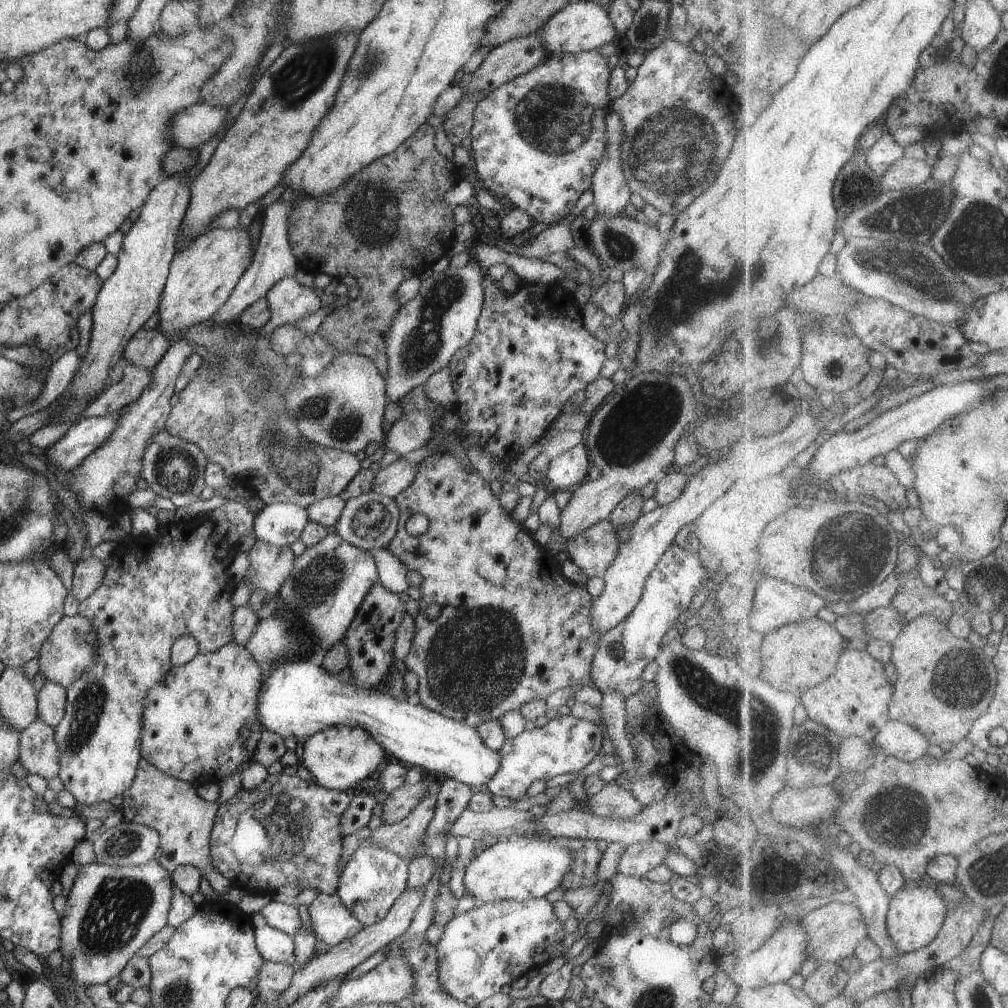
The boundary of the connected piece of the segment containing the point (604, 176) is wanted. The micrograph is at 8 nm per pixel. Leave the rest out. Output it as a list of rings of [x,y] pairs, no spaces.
[[[608,111],[605,116],[605,133],[607,145],[602,160],[594,171],[591,189],[594,194],[593,203],[596,204],[597,215],[611,217],[623,214],[624,207],[630,202],[631,190],[623,173],[622,143],[623,122],[616,111]]]

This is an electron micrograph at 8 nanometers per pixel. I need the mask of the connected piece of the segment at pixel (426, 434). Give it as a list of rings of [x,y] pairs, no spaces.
[[[427,412],[404,413],[390,430],[385,432],[382,448],[385,448],[387,452],[394,451],[399,456],[404,456],[412,450],[427,446],[432,435],[437,432],[432,421]]]

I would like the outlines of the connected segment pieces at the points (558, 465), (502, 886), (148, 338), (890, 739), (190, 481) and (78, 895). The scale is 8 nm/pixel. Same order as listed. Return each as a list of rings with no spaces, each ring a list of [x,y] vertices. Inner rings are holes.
[[[583,444],[575,446],[549,462],[542,480],[550,487],[551,493],[567,491],[584,478],[588,478],[588,453]]]
[[[514,835],[480,850],[470,862],[466,862],[463,879],[465,892],[474,898],[476,906],[495,903],[497,900],[524,902],[542,898],[560,887],[572,861],[571,850],[562,847],[557,840],[543,841],[540,836]]]
[[[142,327],[127,342],[123,350],[122,361],[128,365],[151,371],[160,362],[170,346],[170,340],[157,328],[145,330]]]
[[[891,720],[889,724],[875,742],[889,755],[901,761],[914,762],[928,754],[930,739],[918,727],[902,721]]]
[[[164,428],[151,438],[142,462],[141,477],[148,482],[150,489],[157,495],[170,498],[177,508],[188,506],[199,498],[205,486],[204,469],[208,462],[195,444],[173,437]]]
[[[156,859],[141,865],[114,866],[91,862],[80,865],[73,880],[61,918],[60,952],[71,966],[67,978],[70,985],[92,986],[106,985],[110,978],[118,976],[124,970],[130,958],[168,922],[168,913],[173,897],[173,880]]]

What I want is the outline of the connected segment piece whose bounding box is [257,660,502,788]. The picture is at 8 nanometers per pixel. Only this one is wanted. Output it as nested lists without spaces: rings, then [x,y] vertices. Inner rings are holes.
[[[317,660],[285,661],[273,666],[269,675],[263,678],[257,698],[257,719],[264,729],[276,732],[287,738],[308,738],[317,732],[331,726],[348,725],[362,727],[379,742],[388,754],[388,760],[396,760],[407,767],[418,768],[424,774],[444,774],[448,779],[454,779],[472,788],[480,788],[498,772],[501,765],[501,754],[492,750],[480,738],[476,727],[468,726],[463,721],[455,721],[428,710],[414,699],[400,701],[390,696],[384,688],[368,689],[351,680],[344,683],[338,675],[327,673]]]

